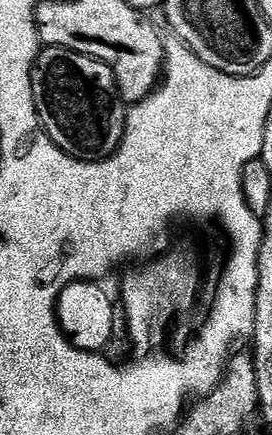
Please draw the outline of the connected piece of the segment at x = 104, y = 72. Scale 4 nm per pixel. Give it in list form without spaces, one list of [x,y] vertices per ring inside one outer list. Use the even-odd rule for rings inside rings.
[[[43,46],[32,69],[32,97],[36,101],[36,113],[40,117],[46,136],[64,154],[83,163],[98,163],[102,159],[110,158],[122,144],[126,132],[127,112],[127,108],[111,90],[113,87],[114,74],[107,63],[101,63],[99,59],[93,59],[84,53],[76,53],[72,49]]]

